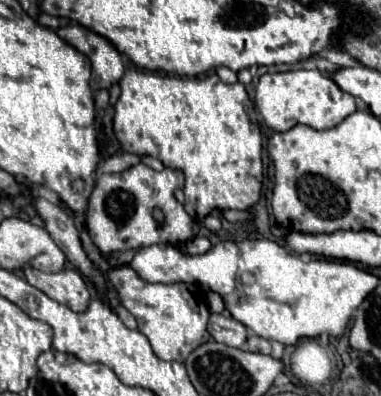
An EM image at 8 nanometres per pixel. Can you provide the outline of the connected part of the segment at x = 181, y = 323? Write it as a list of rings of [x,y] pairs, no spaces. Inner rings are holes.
[[[115,266],[107,270],[107,280],[117,292],[117,298],[121,306],[125,306],[139,324],[139,332],[143,332],[153,352],[161,360],[179,360],[183,362],[197,346],[205,344],[209,340],[207,332],[207,320],[209,320],[209,306],[205,298],[197,302],[193,292],[187,288],[185,282],[175,284],[151,284],[139,278],[139,274],[129,266]]]

